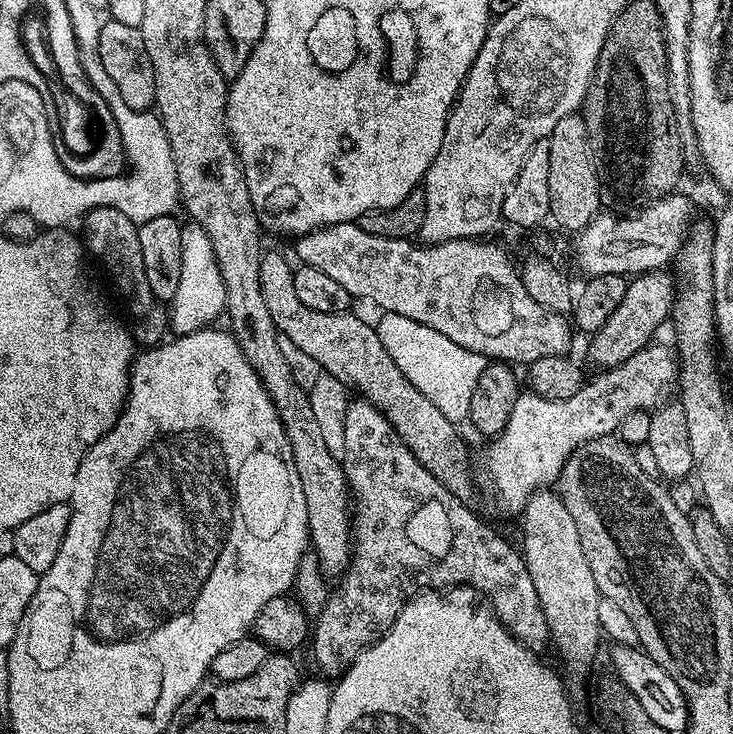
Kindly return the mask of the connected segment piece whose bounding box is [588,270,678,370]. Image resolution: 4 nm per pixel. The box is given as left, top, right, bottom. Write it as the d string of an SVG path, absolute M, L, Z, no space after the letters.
M668 270L641 272L628 280L628 289L622 302L618 302L618 310L606 318L605 324L591 333L588 344L588 360L597 364L597 369L607 370L626 362L638 350L647 348L653 343L656 331L671 317L672 306L676 302L678 284L673 273Z

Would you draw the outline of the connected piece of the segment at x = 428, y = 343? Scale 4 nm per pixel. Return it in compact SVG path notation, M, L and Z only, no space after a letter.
M384 312L380 317L380 341L382 346L386 346L386 354L394 358L398 370L402 370L402 374L406 374L406 378L410 378L410 382L418 386L418 390L426 394L426 398L430 398L430 402L434 402L434 406L438 406L442 414L446 414L446 418L454 422L467 421L470 397L474 394L478 377L482 375L485 356L474 354L474 350L466 350L457 343L450 342L437 330L411 321L398 313Z

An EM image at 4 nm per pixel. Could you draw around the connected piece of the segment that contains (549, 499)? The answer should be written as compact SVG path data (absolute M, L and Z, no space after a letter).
M537 490L526 502L522 519L524 565L530 570L530 578L534 578L534 590L538 590L538 602L542 602L542 614L546 614L551 647L556 647L564 663L563 675L569 681L573 680L571 695L579 698L584 692L583 680L592 672L592 663L602 641L598 622L598 602L602 597L594 582L590 562L586 562L582 538L578 538L578 526L574 526L570 510L566 510L555 491Z

